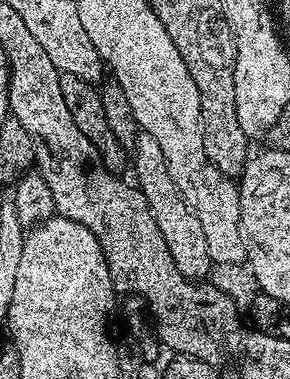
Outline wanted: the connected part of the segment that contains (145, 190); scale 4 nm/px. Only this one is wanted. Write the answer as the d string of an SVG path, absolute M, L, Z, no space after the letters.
M140 132L137 141L131 148L131 173L137 176L136 188L147 199L147 207L151 207L151 215L155 215L155 223L159 223L159 232L163 235L163 243L167 243L167 251L171 251L171 259L175 259L175 267L179 267L182 275L190 279L205 279L211 270L211 262L207 255L207 238L203 236L203 227L199 227L199 219L181 198L179 187L175 187L175 179L171 179L171 171L167 171L167 159L163 159L163 151L159 142L151 135Z

